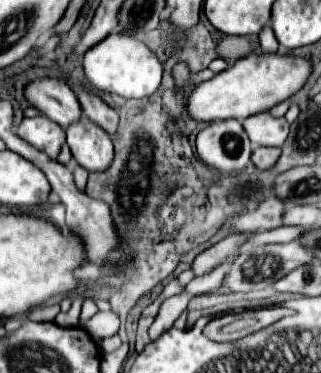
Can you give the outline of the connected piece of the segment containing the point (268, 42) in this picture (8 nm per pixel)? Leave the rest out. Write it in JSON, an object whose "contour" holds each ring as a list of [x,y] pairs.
{"contour":[[[269,25],[263,29],[263,33],[259,33],[259,43],[261,43],[263,51],[277,51],[279,43],[277,43],[277,39],[273,35],[273,29]]]}

